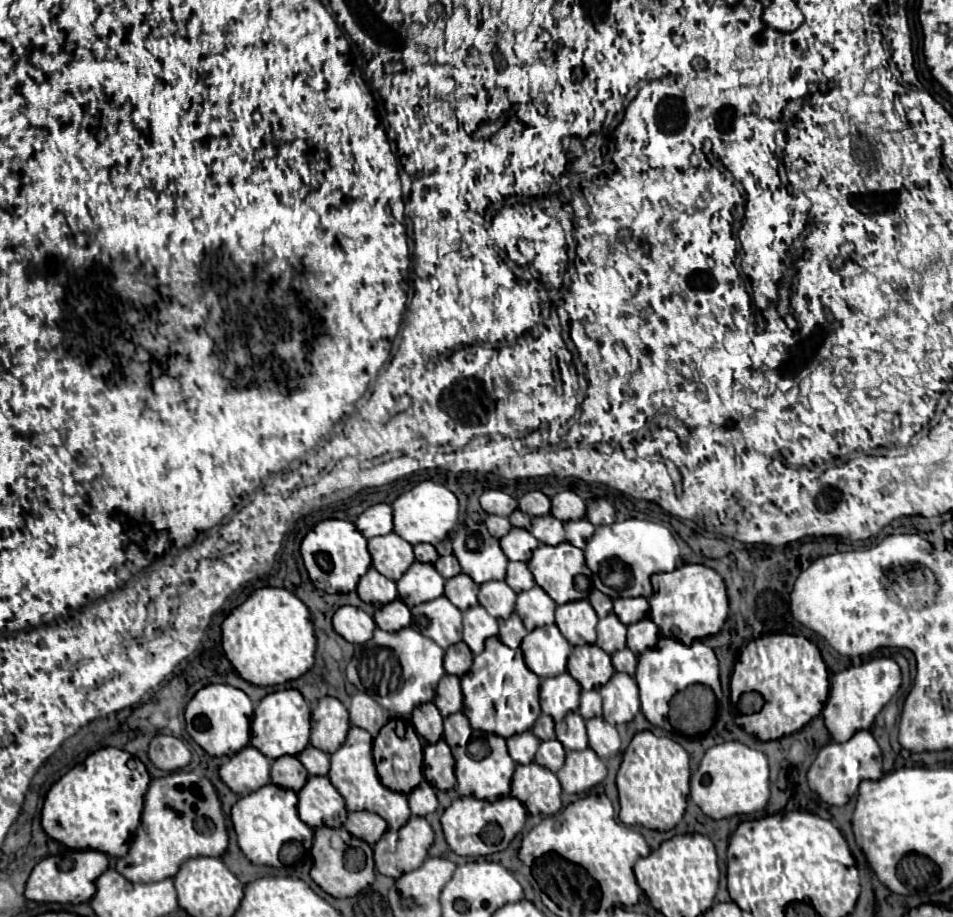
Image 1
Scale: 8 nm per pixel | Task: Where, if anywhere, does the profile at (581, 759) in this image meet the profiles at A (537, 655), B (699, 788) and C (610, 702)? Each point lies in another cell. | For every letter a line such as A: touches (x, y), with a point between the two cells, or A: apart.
A: apart
B: apart
C: apart

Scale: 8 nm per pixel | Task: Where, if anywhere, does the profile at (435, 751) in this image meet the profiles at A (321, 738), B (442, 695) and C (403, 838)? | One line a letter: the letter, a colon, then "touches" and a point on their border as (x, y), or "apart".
A: apart
B: apart
C: apart

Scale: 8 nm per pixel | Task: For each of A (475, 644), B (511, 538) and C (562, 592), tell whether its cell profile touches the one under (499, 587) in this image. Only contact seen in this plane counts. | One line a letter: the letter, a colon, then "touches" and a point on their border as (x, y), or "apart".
A: touches (488, 611)
B: apart
C: apart

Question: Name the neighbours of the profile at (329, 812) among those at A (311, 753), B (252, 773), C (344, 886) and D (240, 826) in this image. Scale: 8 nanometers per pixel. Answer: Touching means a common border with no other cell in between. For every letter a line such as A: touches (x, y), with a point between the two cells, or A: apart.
A: touches (318, 775)
B: apart
C: touches (328, 826)
D: touches (300, 816)

